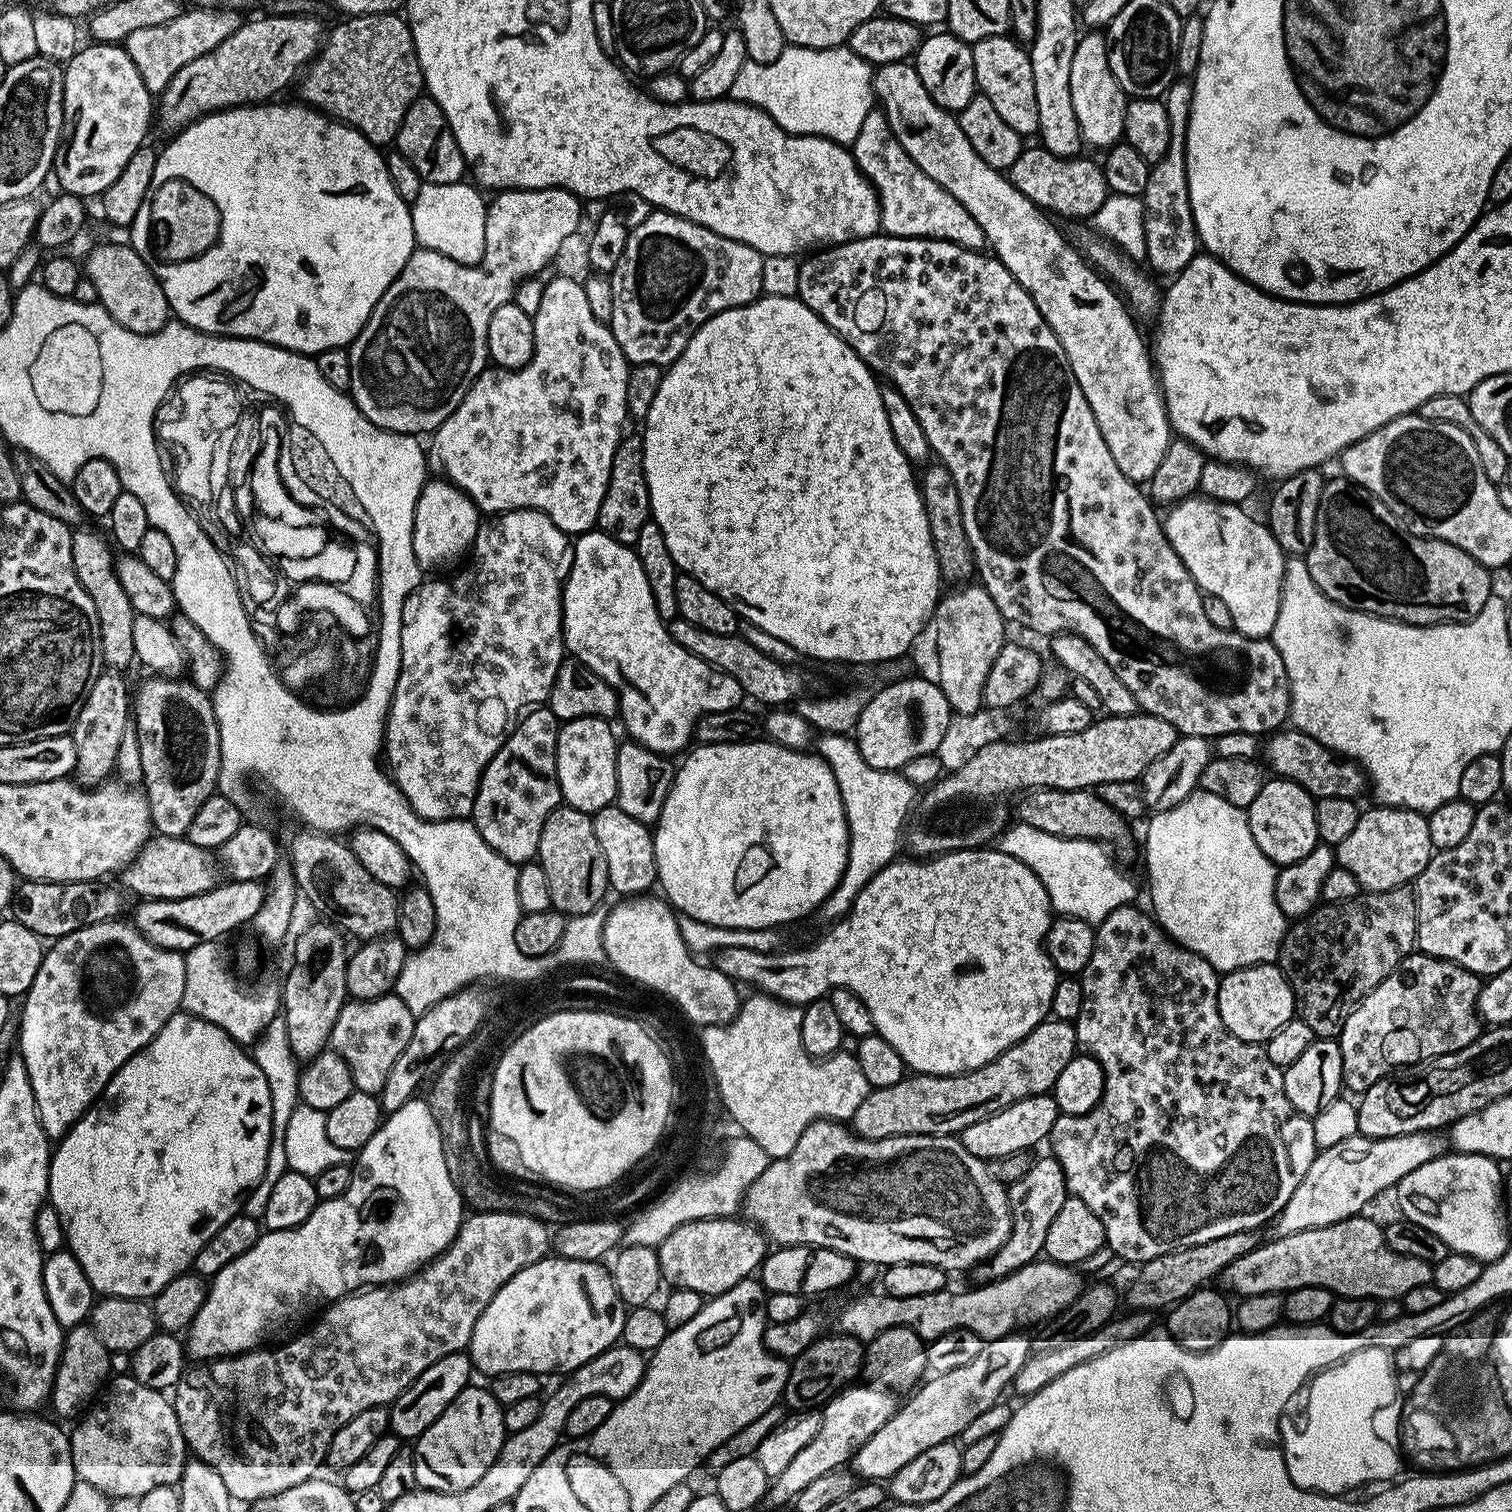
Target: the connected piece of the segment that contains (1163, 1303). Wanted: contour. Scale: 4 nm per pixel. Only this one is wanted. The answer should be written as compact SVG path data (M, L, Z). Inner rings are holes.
M1255 1231L1226 1234L1226 1238L1214 1238L1210 1242L1202 1242L1198 1246L1190 1246L1182 1250L1174 1250L1170 1254L1162 1254L1158 1258L1148 1260L1139 1265L1136 1277L1128 1288L1128 1305L1132 1310L1167 1310L1186 1298L1192 1292L1205 1287L1212 1279L1219 1277L1225 1268L1230 1266L1242 1254L1254 1250L1258 1243Z

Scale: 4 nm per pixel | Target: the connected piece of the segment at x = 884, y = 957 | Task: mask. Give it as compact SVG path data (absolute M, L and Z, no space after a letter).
M996 846L963 848L931 858L907 859L897 858L887 864L878 874L874 874L874 878L870 878L870 882L862 886L862 894L854 898L850 911L835 921L829 927L832 929L821 940L814 941L809 948L796 948L793 952L784 952L785 950L755 952L754 950L742 950L742 946L722 948L715 953L714 966L722 974L735 980L737 985L753 984L756 987L753 989L759 990L763 995L772 996L776 1000L784 1000L788 1004L797 1006L807 1006L827 997L833 988L850 990L858 994L862 1002L866 1002L866 1010L870 1010L870 1018L874 1018L875 1035L886 1038L886 1042L890 1042L890 1046L894 1046L894 1050L902 1054L905 1065L913 1073L926 1076L962 1074L986 1066L986 1062L1010 1050L1010 1046L1026 1038L1030 1030L1034 1030L1043 1020L1049 1019L1054 986L1058 979L1056 967L1050 962L1048 952L1044 949L1044 939L1054 919L1052 903L1046 894L1046 886L1038 882L1034 870L1022 866L1018 858L1010 858L1010 854L1000 851Z

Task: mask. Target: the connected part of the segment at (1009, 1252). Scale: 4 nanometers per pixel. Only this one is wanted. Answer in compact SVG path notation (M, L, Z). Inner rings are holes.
M1051 1154L1037 1155L1032 1161L1030 1170L1026 1170L1023 1178L1018 1178L1018 1182L1007 1185L1006 1191L1008 1205L1012 1208L1012 1232L1003 1246L996 1251L995 1256L971 1269L970 1276L973 1276L976 1279L973 1281L980 1286L989 1284L991 1280L1000 1280L1003 1276L1009 1276L1010 1273L1017 1272L1022 1266L1037 1259L1044 1251L1050 1224L1057 1217L1062 1204L1069 1198L1062 1166Z

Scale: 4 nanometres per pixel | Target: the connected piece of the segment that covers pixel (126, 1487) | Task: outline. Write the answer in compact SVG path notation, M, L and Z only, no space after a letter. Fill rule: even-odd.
M130 1374L113 1375L91 1407L79 1417L80 1425L71 1429L72 1465L77 1477L90 1482L90 1486L102 1490L110 1498L125 1496L129 1502L146 1494L146 1490L154 1490L154 1486L179 1485L186 1445L173 1401L164 1396L167 1395L161 1389L142 1386L142 1382Z

